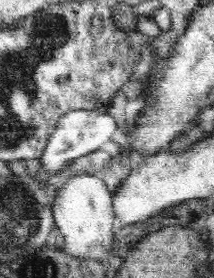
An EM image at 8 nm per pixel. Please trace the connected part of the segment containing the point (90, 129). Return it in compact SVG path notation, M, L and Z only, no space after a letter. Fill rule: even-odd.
M70 110L63 114L57 122L55 130L48 138L43 156L41 156L41 169L39 181L48 182L48 178L58 170L61 170L69 161L80 156L85 156L90 152L99 150L105 142L111 141L113 134L117 130L117 122L109 113L101 113L95 110Z

